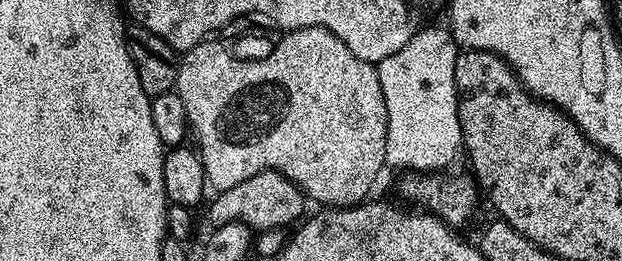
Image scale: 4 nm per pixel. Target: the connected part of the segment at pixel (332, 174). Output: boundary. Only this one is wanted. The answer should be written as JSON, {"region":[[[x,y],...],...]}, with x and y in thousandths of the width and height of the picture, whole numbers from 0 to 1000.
{"region":[[[473,107],[452,138],[457,142],[442,157],[442,184],[434,215],[415,234],[383,230],[354,161],[320,169],[288,218],[280,345],[299,402],[299,452],[312,536],[315,521],[314,563],[328,640],[328,686],[339,716],[342,705],[347,736],[362,736],[370,728],[370,713],[383,713],[383,697],[395,697],[395,682],[416,659],[450,659],[466,682],[466,697],[477,705],[497,770],[510,766],[514,789],[564,797],[569,782],[584,782],[593,762],[596,736],[592,732],[596,728],[605,670],[621,644],[621,375],[614,375],[614,314],[605,280],[606,249],[563,207],[563,192],[556,192],[556,161],[550,161],[523,107]]]}

